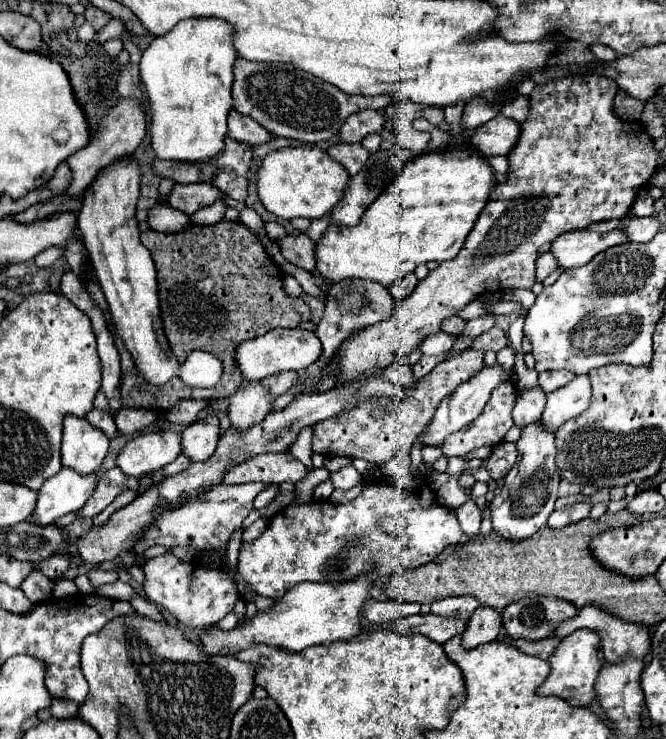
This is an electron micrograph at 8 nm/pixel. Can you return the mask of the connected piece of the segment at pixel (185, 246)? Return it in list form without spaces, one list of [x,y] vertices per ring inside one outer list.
[[[220,221],[214,225],[188,223],[178,233],[158,233],[148,229],[140,233],[140,241],[146,249],[150,249],[150,255],[154,259],[162,325],[164,325],[164,333],[170,343],[170,349],[176,355],[178,363],[184,363],[192,351],[206,351],[222,361],[224,373],[222,373],[222,379],[210,389],[190,387],[180,377],[170,379],[170,383],[164,383],[162,387],[146,387],[146,383],[142,383],[142,379],[134,375],[134,363],[130,363],[130,353],[126,353],[126,349],[122,347],[122,339],[114,335],[118,353],[122,359],[122,407],[144,407],[154,411],[168,411],[180,399],[212,401],[212,399],[230,397],[242,385],[242,377],[234,361],[234,349],[238,343],[260,337],[276,327],[296,327],[302,321],[310,321],[310,307],[302,301],[302,297],[292,299],[286,295],[286,291],[282,289],[282,275],[278,271],[274,275],[274,261],[268,257],[264,245],[256,239],[256,235],[244,225],[238,225],[232,221]]]

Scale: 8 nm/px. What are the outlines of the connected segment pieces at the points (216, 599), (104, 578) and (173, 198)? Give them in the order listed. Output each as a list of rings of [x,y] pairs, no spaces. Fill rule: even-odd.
[[[164,553],[146,559],[142,571],[146,577],[142,587],[148,599],[154,601],[156,605],[160,603],[162,609],[174,615],[182,627],[204,629],[216,625],[220,619],[224,619],[224,615],[228,615],[234,609],[236,601],[240,599],[240,593],[224,567],[204,567],[202,563],[184,563],[172,553]]]
[[[90,569],[88,571],[88,579],[94,583],[94,587],[98,587],[100,583],[112,583],[118,579],[116,571],[100,571],[100,569]]]
[[[180,183],[180,185],[174,185],[174,189],[170,191],[166,201],[170,207],[184,211],[186,215],[192,215],[194,211],[198,211],[206,205],[212,205],[220,197],[222,197],[222,193],[208,183],[194,183],[194,185]]]

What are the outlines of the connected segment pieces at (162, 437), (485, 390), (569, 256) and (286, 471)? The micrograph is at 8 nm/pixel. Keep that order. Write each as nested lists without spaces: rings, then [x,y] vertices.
[[[172,429],[144,433],[130,439],[124,445],[116,459],[116,465],[126,475],[142,477],[172,463],[180,455],[180,451],[182,451],[180,433]]]
[[[498,361],[494,365],[484,365],[482,371],[478,371],[478,375],[474,375],[474,379],[468,379],[452,395],[446,395],[446,399],[442,399],[442,403],[438,405],[438,409],[434,413],[432,425],[426,429],[426,433],[422,437],[418,437],[418,443],[420,445],[440,445],[446,439],[446,435],[466,427],[468,421],[474,421],[482,413],[482,409],[486,407],[492,391],[504,381],[514,381],[514,377],[510,377]]]
[[[572,231],[566,235],[560,235],[552,247],[550,253],[556,257],[560,269],[570,267],[582,267],[592,261],[598,253],[626,243],[626,235],[622,231],[610,231],[610,233],[594,233],[594,231]]]
[[[262,453],[232,467],[226,473],[224,483],[240,485],[240,483],[262,481],[262,483],[280,485],[284,481],[298,483],[304,475],[306,475],[306,467],[290,453]]]

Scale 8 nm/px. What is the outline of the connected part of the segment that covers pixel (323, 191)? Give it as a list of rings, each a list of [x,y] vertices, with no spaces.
[[[284,147],[268,153],[262,159],[256,175],[256,191],[266,211],[280,219],[318,219],[336,207],[336,203],[344,195],[348,179],[350,175],[344,171],[344,167],[338,161],[330,159],[330,155],[320,147]]]

